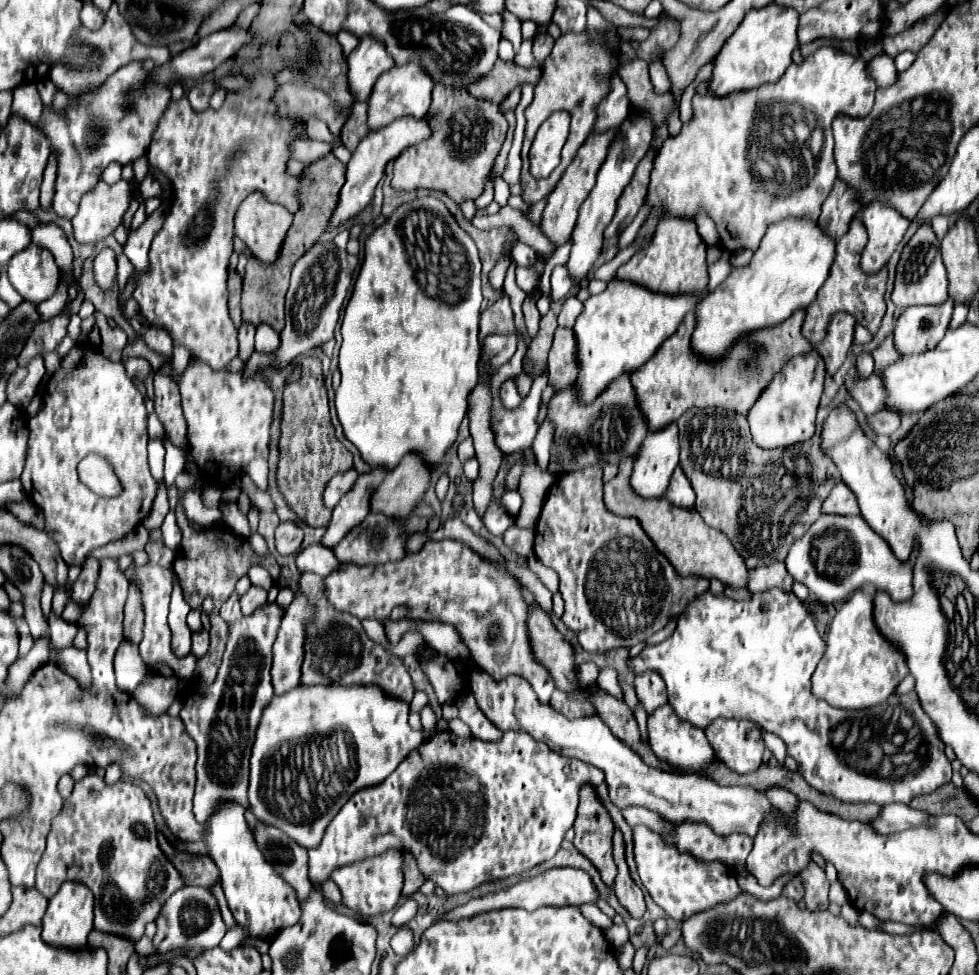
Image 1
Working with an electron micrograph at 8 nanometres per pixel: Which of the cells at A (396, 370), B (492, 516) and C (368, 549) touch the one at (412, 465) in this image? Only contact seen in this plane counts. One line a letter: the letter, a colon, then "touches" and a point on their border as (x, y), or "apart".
A: touches (418, 456)
B: apart
C: touches (385, 514)

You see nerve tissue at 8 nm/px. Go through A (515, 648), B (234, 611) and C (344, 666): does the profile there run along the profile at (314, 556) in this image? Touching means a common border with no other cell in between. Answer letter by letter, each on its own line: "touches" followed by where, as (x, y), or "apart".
A: touches (333, 570)
B: apart
C: touches (313, 573)

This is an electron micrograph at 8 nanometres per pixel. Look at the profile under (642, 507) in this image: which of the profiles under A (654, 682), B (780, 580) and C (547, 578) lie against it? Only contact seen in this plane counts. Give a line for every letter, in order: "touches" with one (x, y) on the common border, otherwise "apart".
A: apart
B: touches (747, 578)
C: apart

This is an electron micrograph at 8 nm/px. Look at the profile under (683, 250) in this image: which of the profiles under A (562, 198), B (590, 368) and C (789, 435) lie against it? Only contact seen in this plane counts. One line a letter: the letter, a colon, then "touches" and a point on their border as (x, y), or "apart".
A: apart
B: touches (658, 291)
C: apart

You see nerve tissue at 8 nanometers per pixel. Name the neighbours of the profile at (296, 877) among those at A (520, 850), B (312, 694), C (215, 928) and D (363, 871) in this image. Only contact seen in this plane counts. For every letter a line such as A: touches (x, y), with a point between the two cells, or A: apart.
A: touches (307, 869)
B: touches (278, 828)
C: apart
D: apart

